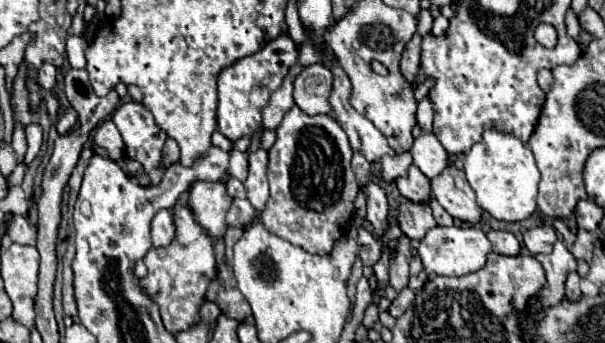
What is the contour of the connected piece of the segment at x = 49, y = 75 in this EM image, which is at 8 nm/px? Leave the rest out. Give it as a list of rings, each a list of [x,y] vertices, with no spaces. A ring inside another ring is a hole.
[[[44,65],[44,69],[40,69],[38,77],[40,77],[40,87],[44,91],[52,91],[54,85],[56,85],[56,67],[54,65]]]

